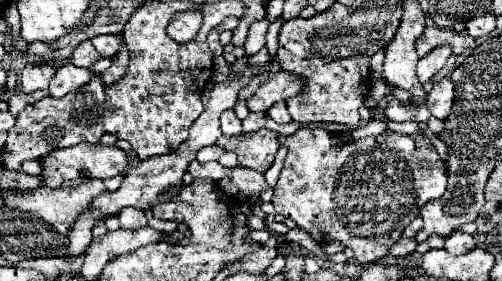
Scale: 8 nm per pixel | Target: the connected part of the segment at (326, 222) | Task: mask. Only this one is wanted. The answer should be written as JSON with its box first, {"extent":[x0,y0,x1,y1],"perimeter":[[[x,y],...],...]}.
{"extent":[272,128,446,264],"perimeter":[[[300,128],[292,136],[280,136],[278,144],[286,146],[288,154],[272,196],[276,212],[292,218],[318,244],[340,242],[342,246],[350,246],[358,264],[384,258],[398,238],[402,238],[406,224],[420,214],[420,208],[446,192],[446,166],[424,134],[406,136],[400,132],[384,132],[380,136],[346,140],[324,128]]]}

